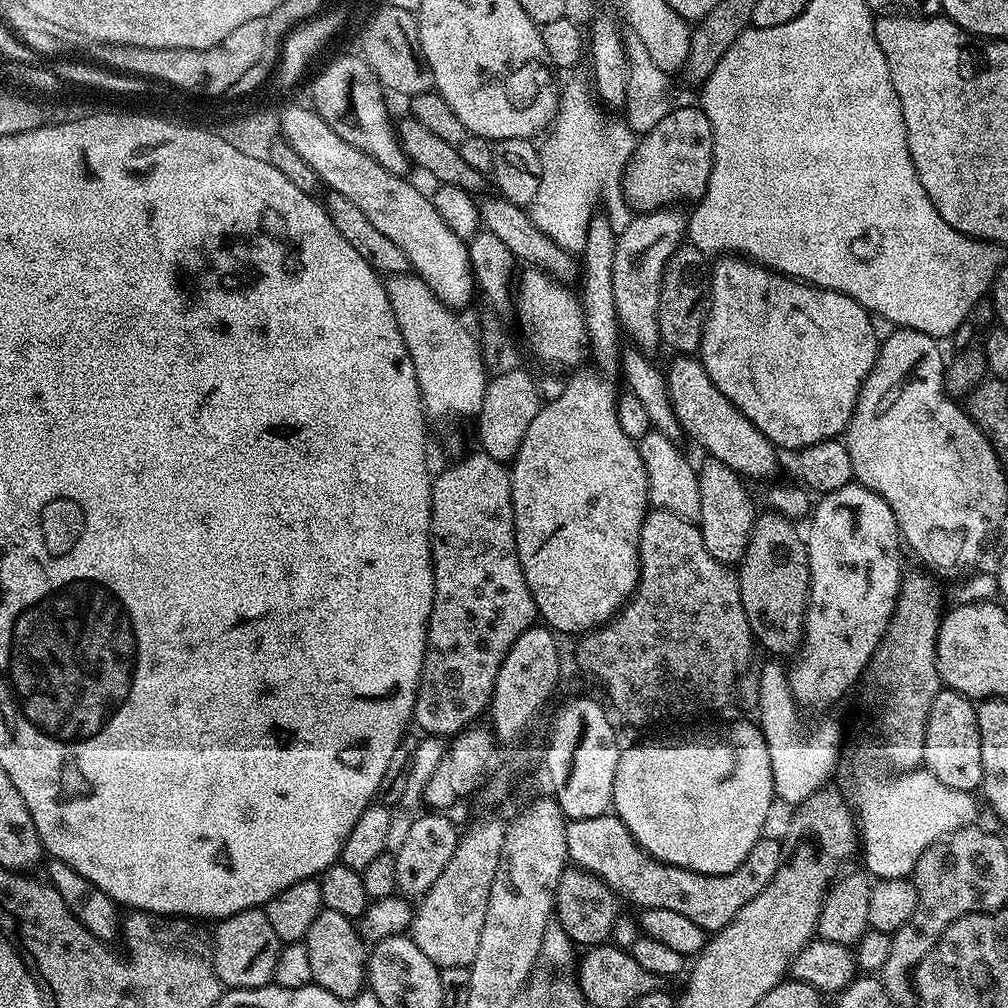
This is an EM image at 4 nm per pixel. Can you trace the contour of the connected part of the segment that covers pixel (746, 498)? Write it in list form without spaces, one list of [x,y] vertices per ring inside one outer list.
[[[705,455],[703,459],[704,461],[699,461],[696,473],[698,499],[702,501],[698,521],[702,542],[706,542],[706,550],[710,550],[710,554],[714,554],[714,558],[718,558],[718,562],[736,566],[744,558],[758,509],[752,505],[752,496],[744,486],[745,481],[739,472],[730,470],[730,466],[726,466],[726,462],[713,456]]]

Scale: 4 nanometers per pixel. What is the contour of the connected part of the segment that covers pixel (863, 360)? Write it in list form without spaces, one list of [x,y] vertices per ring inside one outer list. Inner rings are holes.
[[[720,258],[713,264],[716,265],[713,268],[711,265],[710,268],[710,283],[706,288],[704,332],[700,335],[698,353],[698,359],[703,364],[710,382],[714,382],[714,386],[718,386],[718,390],[722,390],[722,394],[726,394],[726,398],[734,402],[737,410],[746,418],[750,418],[752,425],[777,449],[799,450],[806,446],[814,446],[814,442],[837,439],[847,429],[852,413],[856,410],[856,399],[864,386],[864,380],[876,364],[878,336],[876,340],[876,328],[872,325],[873,317],[868,309],[854,302],[854,298],[846,294],[825,288],[814,288],[811,284],[793,280],[790,276],[782,276],[779,272],[763,268],[746,258]]]

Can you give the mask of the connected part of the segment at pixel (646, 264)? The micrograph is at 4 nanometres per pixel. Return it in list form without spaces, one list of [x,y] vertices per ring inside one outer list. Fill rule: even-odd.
[[[676,208],[645,211],[635,215],[617,233],[614,261],[611,267],[611,286],[614,294],[616,319],[623,333],[642,348],[659,345],[660,324],[657,310],[664,271],[673,253],[680,247],[687,233],[687,215]]]

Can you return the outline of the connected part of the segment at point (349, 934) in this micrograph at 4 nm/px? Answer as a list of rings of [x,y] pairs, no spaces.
[[[321,909],[312,922],[304,943],[310,960],[313,983],[345,1002],[363,992],[367,977],[366,952],[365,949],[362,950],[364,942],[360,939],[359,929],[351,917]]]

